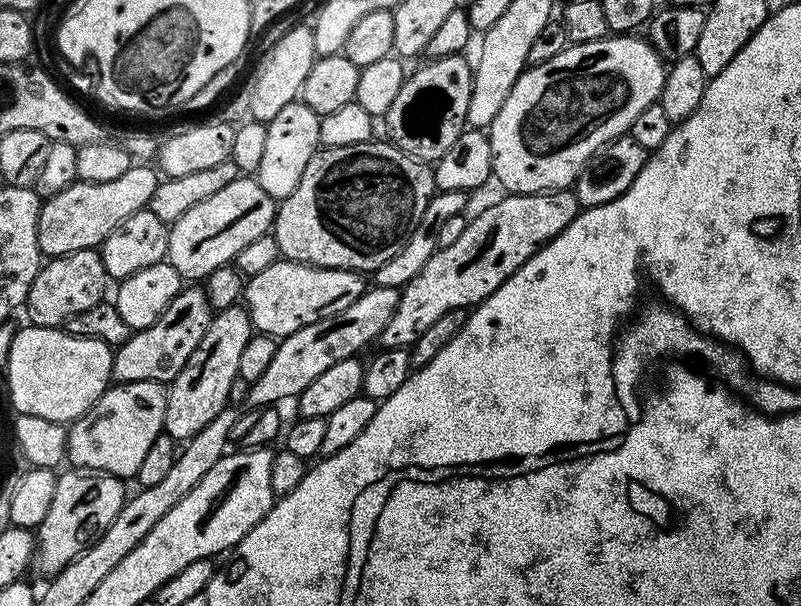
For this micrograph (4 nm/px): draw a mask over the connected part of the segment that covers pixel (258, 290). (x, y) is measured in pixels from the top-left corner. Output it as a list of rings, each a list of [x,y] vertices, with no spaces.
[[[281,258],[266,266],[262,274],[247,277],[242,304],[247,308],[257,333],[283,338],[294,334],[302,326],[310,326],[310,322],[318,322],[346,310],[350,302],[358,302],[366,290],[364,280],[365,277],[358,272],[315,268],[312,264],[299,264]]]

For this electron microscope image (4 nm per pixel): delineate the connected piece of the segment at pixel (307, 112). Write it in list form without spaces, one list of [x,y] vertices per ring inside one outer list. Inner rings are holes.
[[[294,103],[281,110],[278,118],[267,124],[266,146],[262,153],[262,163],[254,173],[254,178],[270,194],[273,200],[284,200],[298,186],[302,174],[306,170],[306,162],[321,147],[320,143],[320,117],[310,110],[310,106]]]

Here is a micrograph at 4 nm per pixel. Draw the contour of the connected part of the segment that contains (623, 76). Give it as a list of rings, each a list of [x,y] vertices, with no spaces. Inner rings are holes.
[[[609,34],[603,40],[585,44],[569,43],[554,58],[525,68],[514,82],[502,110],[486,131],[492,151],[492,174],[505,193],[527,194],[564,190],[576,183],[584,165],[605,144],[628,134],[632,123],[647,107],[657,103],[663,90],[665,61],[647,39],[636,34]]]

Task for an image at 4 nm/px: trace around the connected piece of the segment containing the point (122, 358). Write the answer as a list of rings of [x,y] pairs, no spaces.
[[[200,286],[181,287],[180,293],[166,306],[166,310],[149,328],[133,331],[125,344],[115,349],[112,358],[112,380],[129,384],[139,380],[171,382],[186,366],[190,354],[202,342],[206,326],[210,326],[214,309],[207,291]]]

